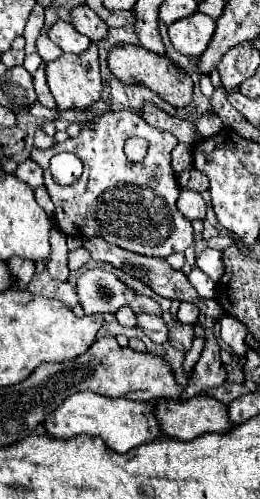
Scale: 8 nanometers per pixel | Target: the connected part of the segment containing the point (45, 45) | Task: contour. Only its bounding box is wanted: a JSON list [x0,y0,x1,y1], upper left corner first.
[35,35,63,61]

